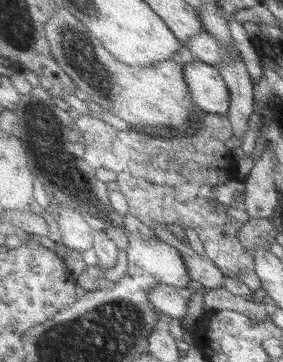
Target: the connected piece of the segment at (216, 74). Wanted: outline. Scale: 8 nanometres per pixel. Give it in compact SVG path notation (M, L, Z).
M195 60L185 64L193 100L202 113L228 115L232 106L232 92L217 66Z

